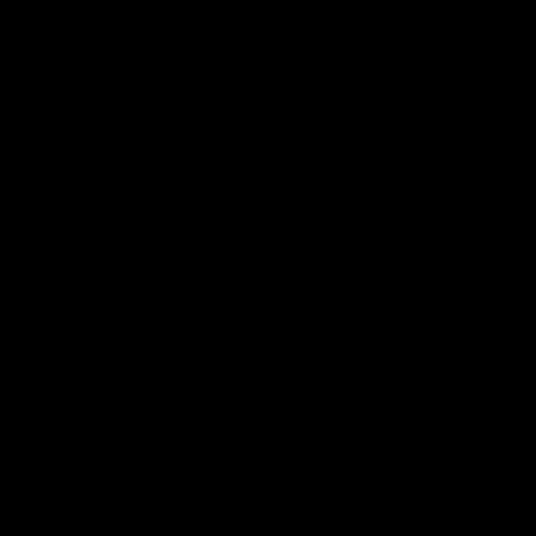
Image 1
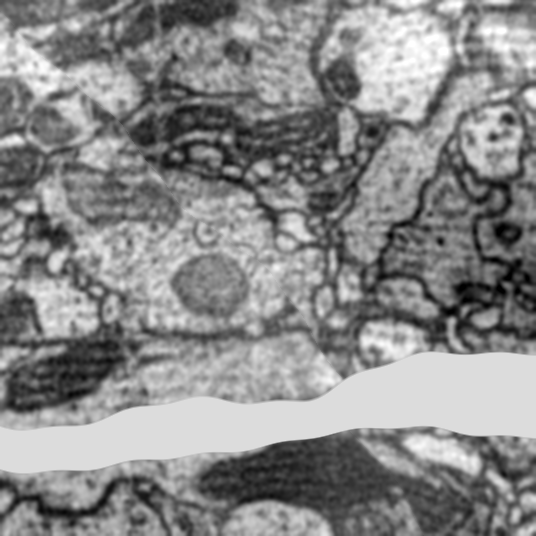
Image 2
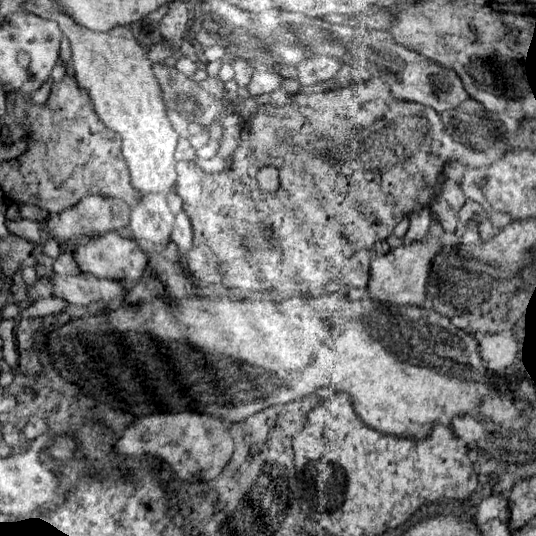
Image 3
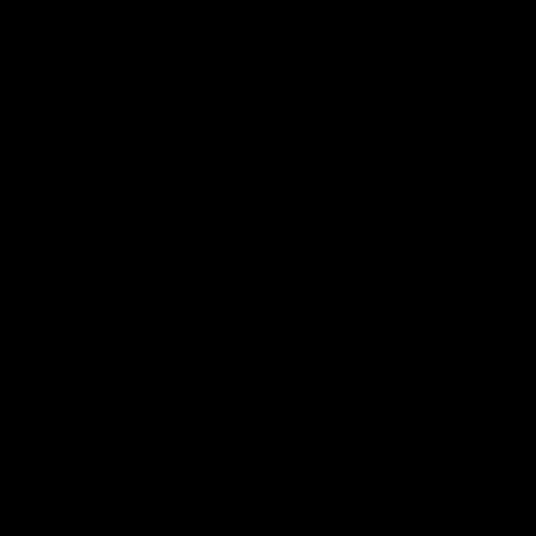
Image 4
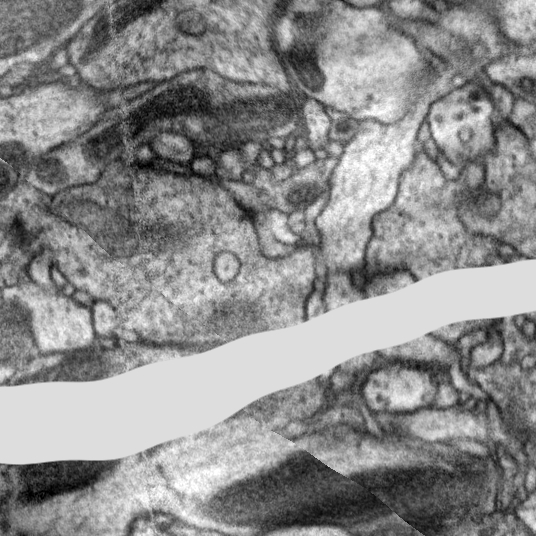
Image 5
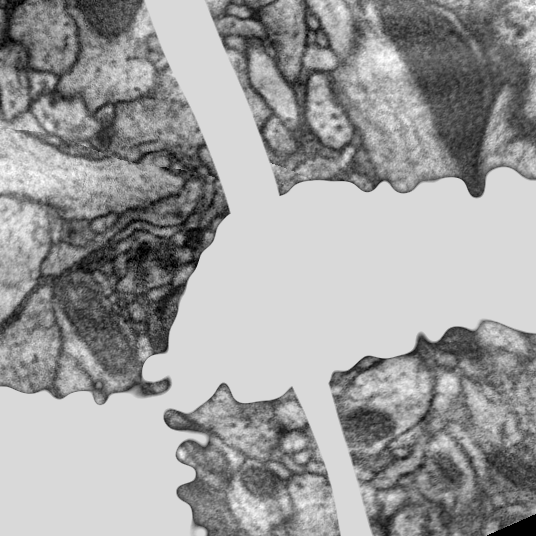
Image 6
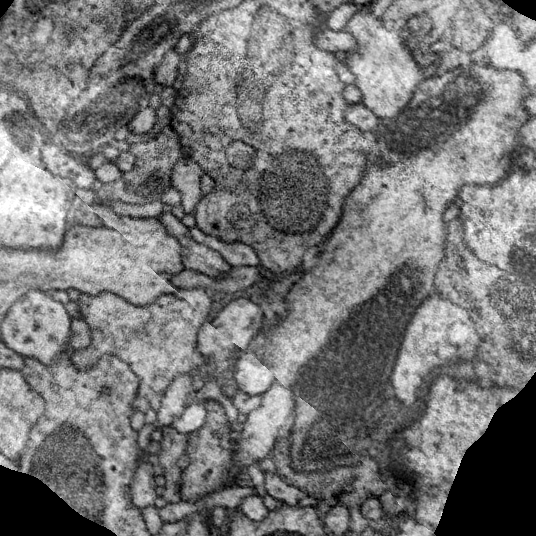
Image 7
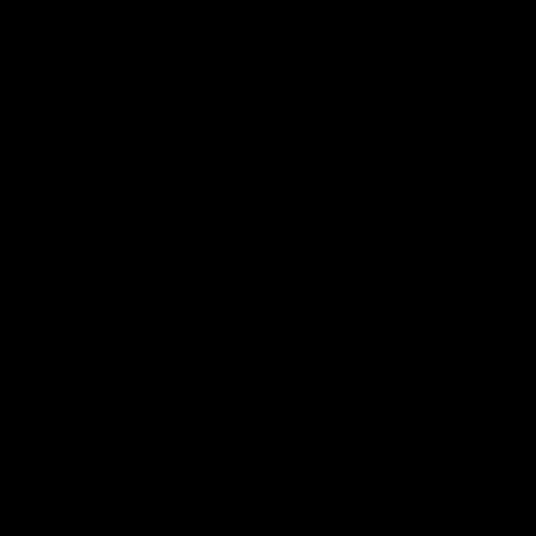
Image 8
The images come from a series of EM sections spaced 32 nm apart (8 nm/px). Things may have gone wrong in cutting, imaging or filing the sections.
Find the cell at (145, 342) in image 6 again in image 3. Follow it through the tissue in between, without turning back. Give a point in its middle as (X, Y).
(321, 69)

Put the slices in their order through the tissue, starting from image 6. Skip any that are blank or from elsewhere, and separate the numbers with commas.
6, 7, 2, 5, 3

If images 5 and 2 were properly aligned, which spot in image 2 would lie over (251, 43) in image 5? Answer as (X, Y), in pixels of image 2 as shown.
(295, 72)

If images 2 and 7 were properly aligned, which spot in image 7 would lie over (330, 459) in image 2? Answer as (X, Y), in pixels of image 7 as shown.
(342, 363)

